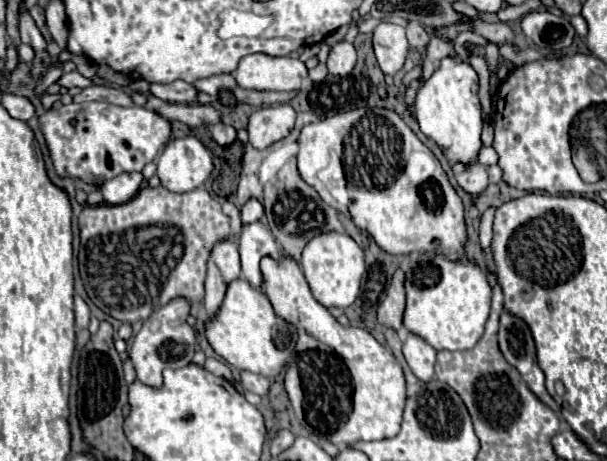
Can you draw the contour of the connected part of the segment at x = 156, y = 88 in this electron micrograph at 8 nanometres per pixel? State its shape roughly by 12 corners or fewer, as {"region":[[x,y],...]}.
{"region":[[186,81],[152,83],[150,93],[168,103],[194,103]]}

